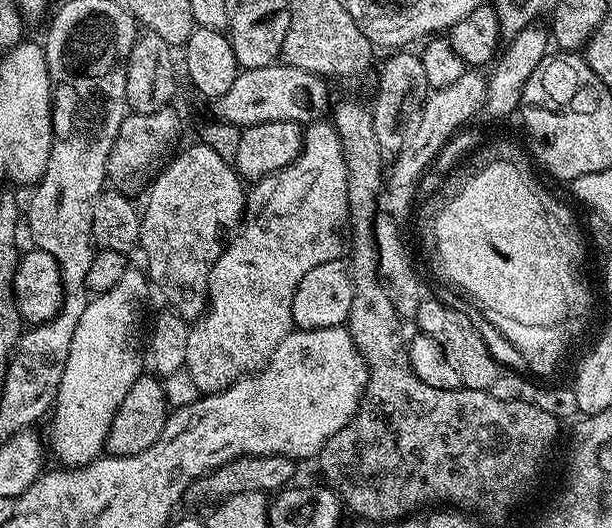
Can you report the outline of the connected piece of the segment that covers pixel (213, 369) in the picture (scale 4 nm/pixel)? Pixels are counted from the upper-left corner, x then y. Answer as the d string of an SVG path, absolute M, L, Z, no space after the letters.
M315 120L310 123L303 130L303 148L299 151L299 154L296 156L291 163L286 166L285 168L281 168L277 172L273 172L272 174L265 175L264 178L258 179L254 183L255 186L252 188L250 187L249 193L247 194L247 204L245 207L245 213L243 216L243 221L241 225L234 231L236 232L235 235L230 235L229 241L224 245L223 251L221 252L221 256L218 260L213 264L213 268L209 274L209 284L207 285L207 308L203 311L202 314L199 315L198 318L194 319L190 323L191 331L189 332L189 344L185 348L185 360L187 361L187 365L185 367L185 374L188 374L191 377L191 382L193 385L199 389L198 393L200 395L205 394L216 394L217 392L221 392L225 388L229 388L233 385L233 383L238 382L241 378L246 378L247 375L255 373L257 370L262 370L264 366L266 366L267 361L273 356L273 352L280 346L281 343L285 340L285 336L291 333L293 327L295 326L295 321L293 320L293 292L297 292L297 284L301 280L301 276L305 276L305 272L309 272L313 268L317 268L317 264L325 264L329 260L337 260L338 258L343 258L345 254L345 235L348 233L349 230L349 200L347 199L347 165L345 164L345 160L342 156L342 144L341 140L339 139L338 132L335 131L335 127L332 125L330 121L325 120L325 122L319 122L323 120Z

